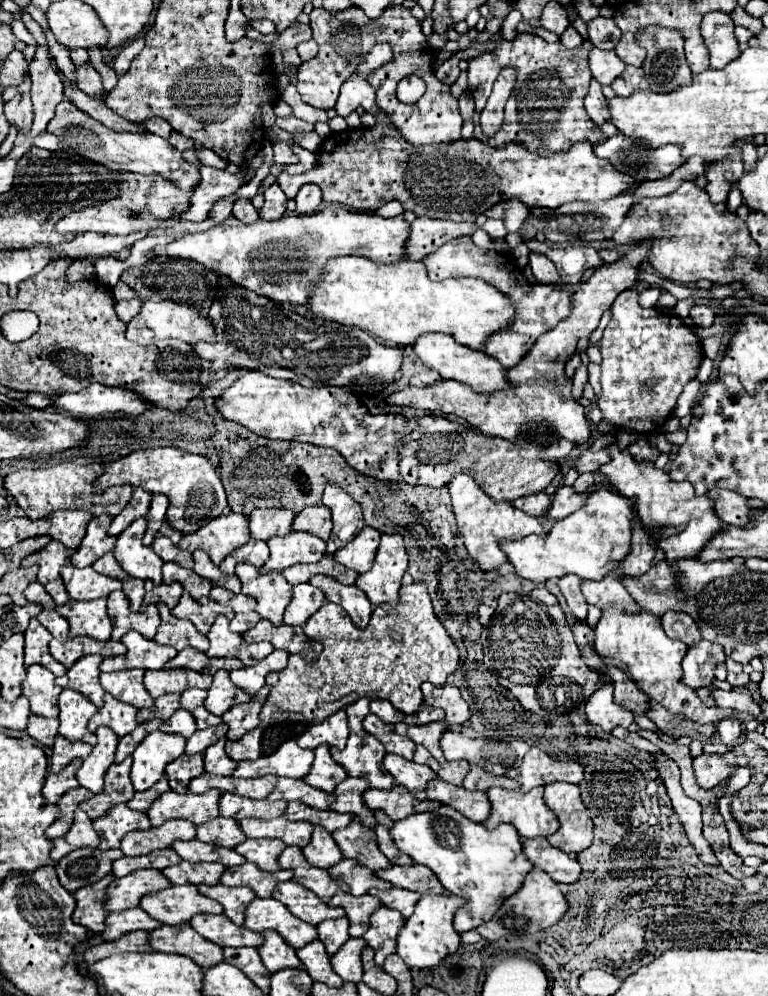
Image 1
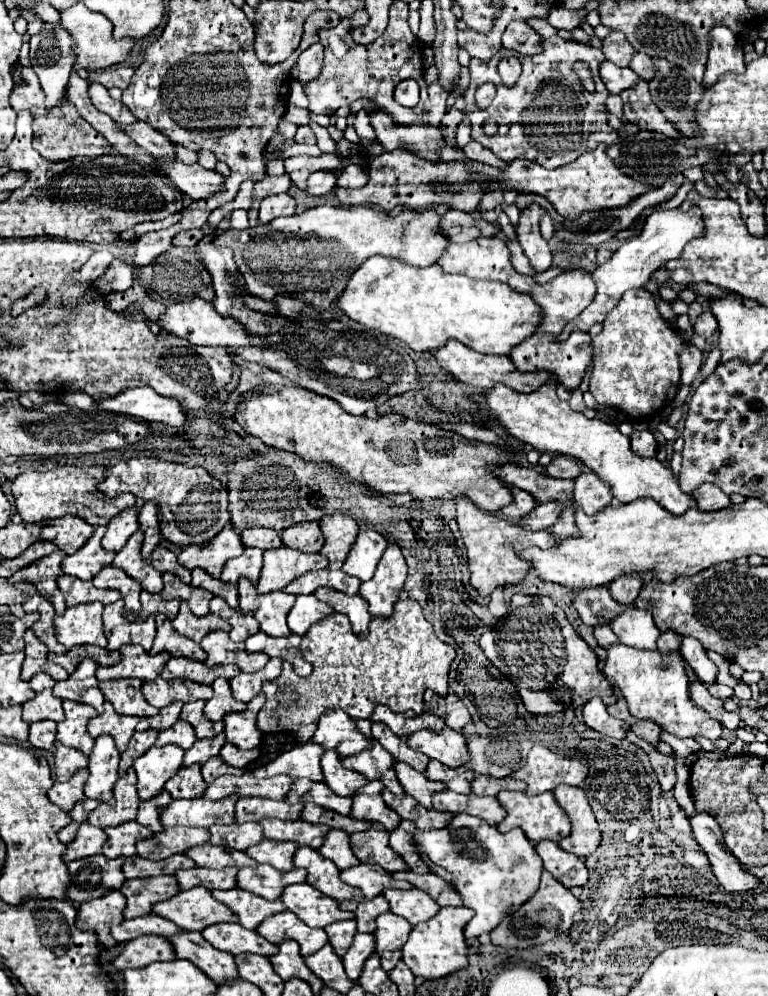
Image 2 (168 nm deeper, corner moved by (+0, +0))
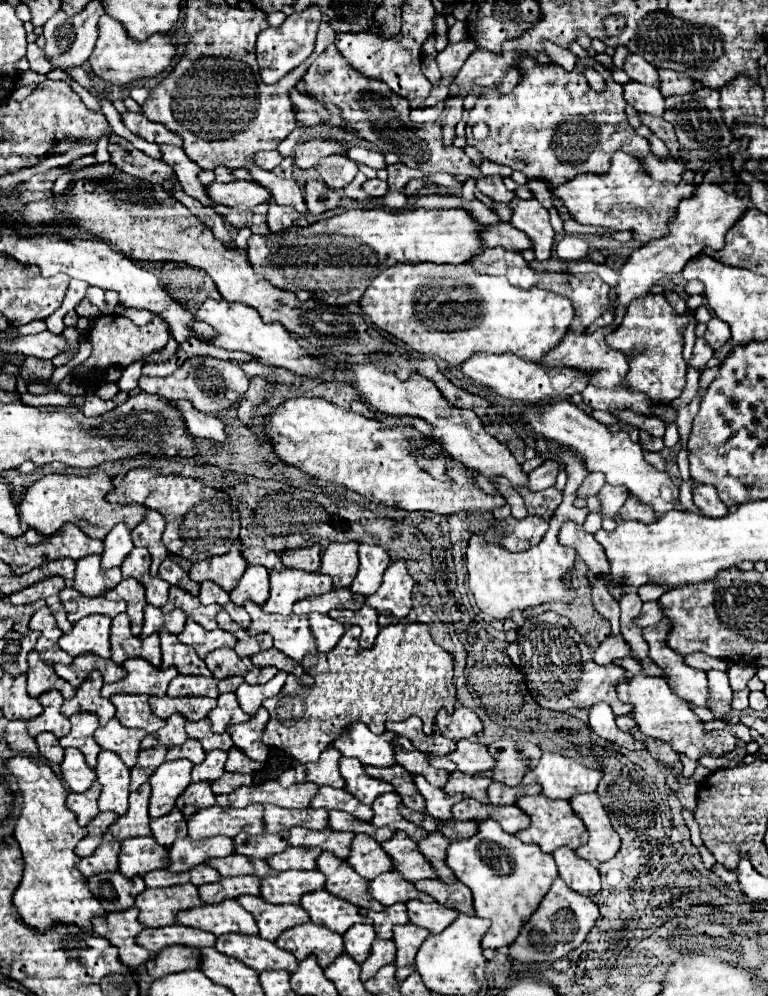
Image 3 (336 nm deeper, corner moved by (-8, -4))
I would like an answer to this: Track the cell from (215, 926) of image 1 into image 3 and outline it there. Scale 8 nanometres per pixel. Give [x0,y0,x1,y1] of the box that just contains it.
[215,934,297,972]

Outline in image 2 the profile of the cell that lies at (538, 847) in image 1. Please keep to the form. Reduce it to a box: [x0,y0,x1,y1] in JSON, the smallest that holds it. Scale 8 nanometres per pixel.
[535,840,589,888]

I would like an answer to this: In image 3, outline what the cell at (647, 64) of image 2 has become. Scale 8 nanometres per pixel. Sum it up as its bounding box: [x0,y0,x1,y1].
[659,70,701,96]

